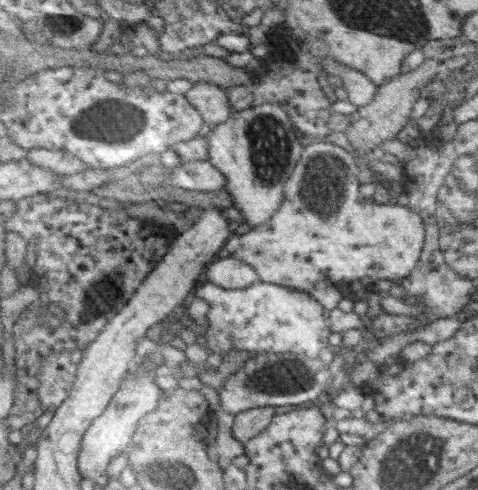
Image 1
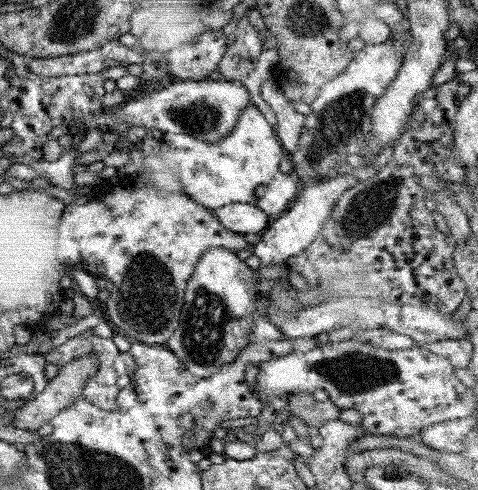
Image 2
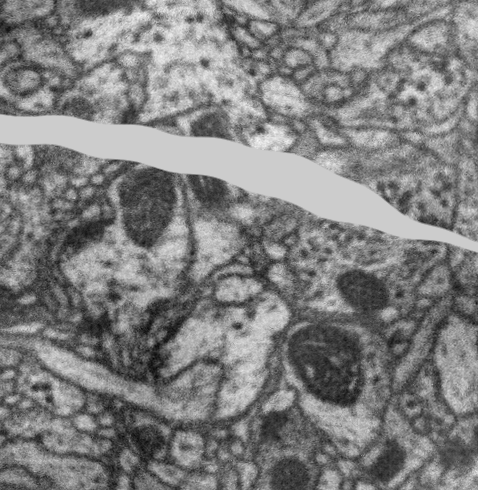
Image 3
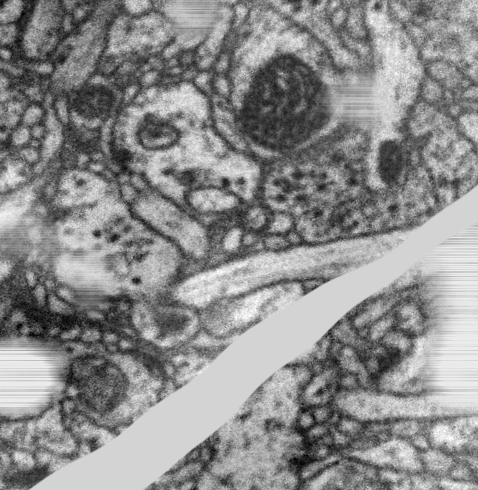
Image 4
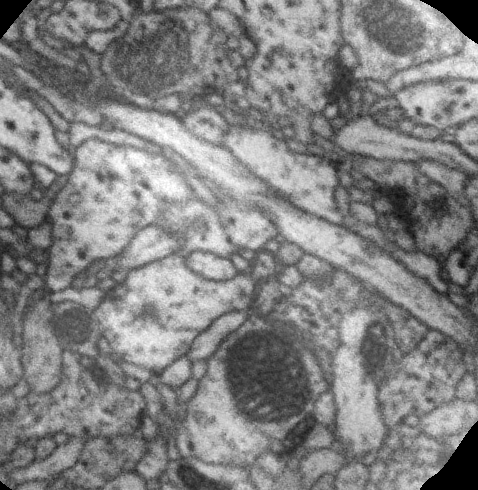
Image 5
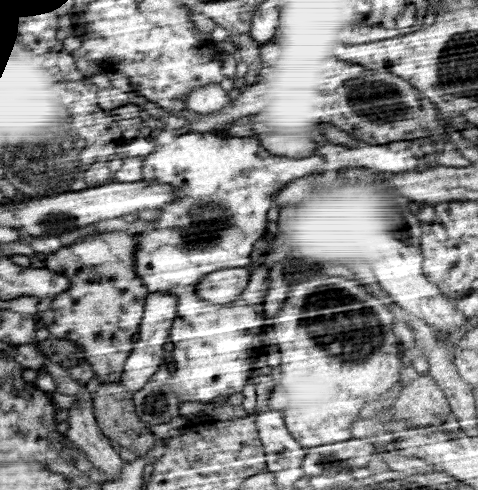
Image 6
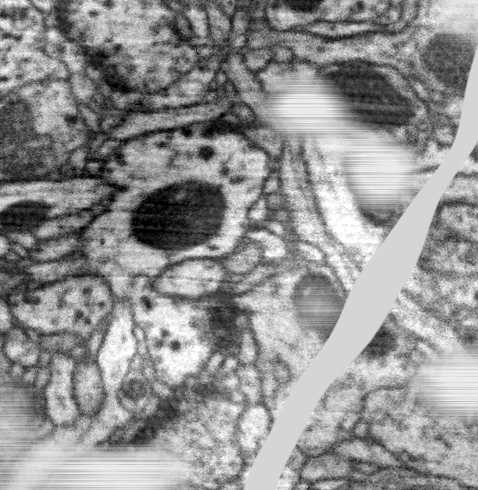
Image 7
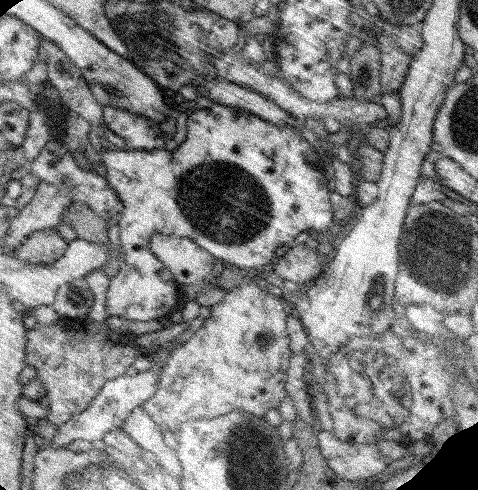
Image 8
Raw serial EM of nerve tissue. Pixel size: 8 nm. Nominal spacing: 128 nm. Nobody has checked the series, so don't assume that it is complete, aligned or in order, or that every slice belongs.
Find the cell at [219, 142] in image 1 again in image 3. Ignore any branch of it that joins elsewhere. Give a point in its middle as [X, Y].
[209, 183]

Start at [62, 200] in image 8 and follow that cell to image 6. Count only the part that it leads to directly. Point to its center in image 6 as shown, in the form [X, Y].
[84, 431]

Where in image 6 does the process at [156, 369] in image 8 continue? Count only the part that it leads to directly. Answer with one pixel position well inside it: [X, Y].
[285, 458]

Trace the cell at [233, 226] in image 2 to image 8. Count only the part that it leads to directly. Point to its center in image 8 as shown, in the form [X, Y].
[188, 265]

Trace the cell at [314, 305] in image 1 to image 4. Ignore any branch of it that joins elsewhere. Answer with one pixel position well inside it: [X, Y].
[200, 157]

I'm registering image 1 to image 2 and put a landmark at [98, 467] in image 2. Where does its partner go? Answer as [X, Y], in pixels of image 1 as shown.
[365, 15]

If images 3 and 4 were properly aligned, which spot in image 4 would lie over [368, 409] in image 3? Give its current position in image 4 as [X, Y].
[296, 35]

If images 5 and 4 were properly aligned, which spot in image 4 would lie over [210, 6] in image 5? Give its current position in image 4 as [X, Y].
[156, 489]

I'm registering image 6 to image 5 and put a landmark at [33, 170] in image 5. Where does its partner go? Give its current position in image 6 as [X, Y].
[29, 308]

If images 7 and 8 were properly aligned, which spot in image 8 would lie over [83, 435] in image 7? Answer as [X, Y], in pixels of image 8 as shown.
[1, 283]

